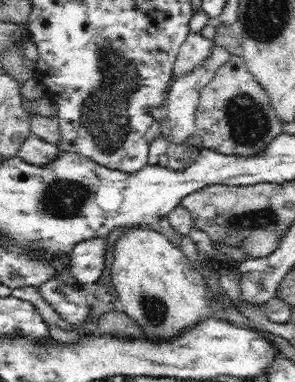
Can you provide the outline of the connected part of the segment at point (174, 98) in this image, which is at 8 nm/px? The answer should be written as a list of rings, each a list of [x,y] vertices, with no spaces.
[[[215,43],[211,55],[201,65],[195,65],[195,69],[187,75],[173,79],[164,108],[165,115],[169,117],[169,123],[172,125],[169,143],[183,144],[189,135],[196,132],[195,115],[200,91],[214,78],[215,72],[230,55],[227,48]]]

